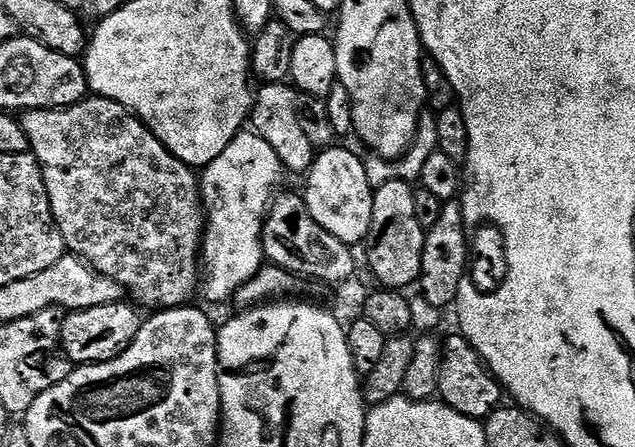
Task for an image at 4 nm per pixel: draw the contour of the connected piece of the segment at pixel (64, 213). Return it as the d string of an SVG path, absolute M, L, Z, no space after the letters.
M89 95L86 96L84 101L69 105L65 109L30 109L20 114L19 120L29 140L29 148L41 168L43 183L47 187L47 199L51 203L51 215L59 227L59 235L63 235L66 250L72 256L81 258L96 273L101 273L107 279L117 283L128 296L130 293L134 297L132 300L138 306L146 305L149 311L188 306L192 302L189 300L192 299L193 292L196 294L199 289L201 242L205 235L205 218L207 216L205 207L201 203L201 187L198 174L177 159L136 114L129 112L109 98Z

